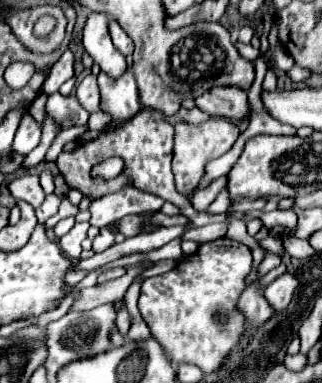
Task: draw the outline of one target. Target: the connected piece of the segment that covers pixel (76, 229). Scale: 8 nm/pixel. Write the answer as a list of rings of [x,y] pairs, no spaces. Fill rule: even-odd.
[[[75,223],[73,229],[59,239],[59,245],[61,245],[63,253],[65,253],[67,257],[71,257],[73,261],[79,259],[81,241],[87,237],[87,229],[89,229],[89,223]]]

